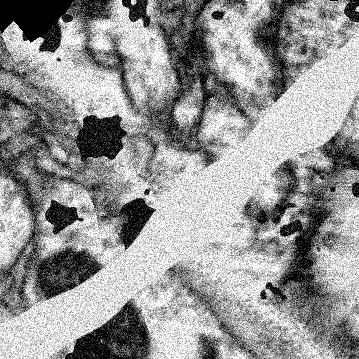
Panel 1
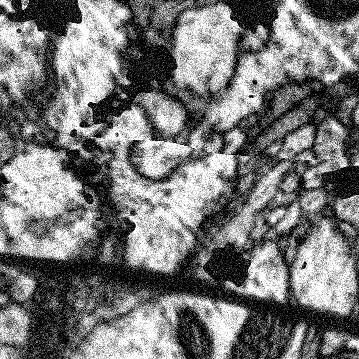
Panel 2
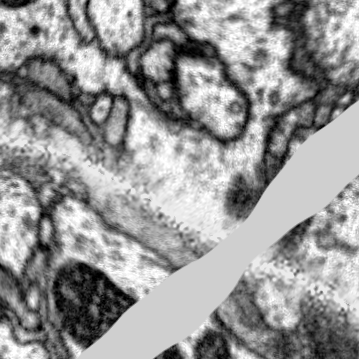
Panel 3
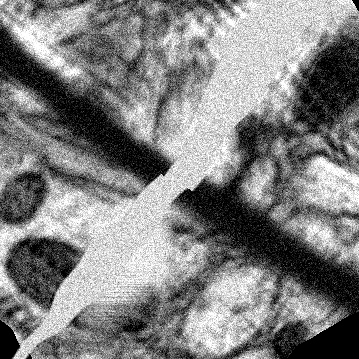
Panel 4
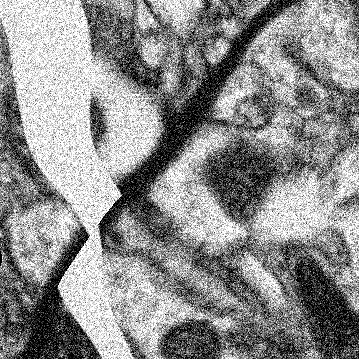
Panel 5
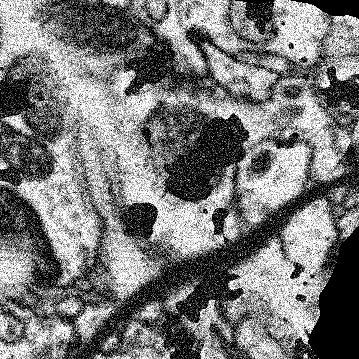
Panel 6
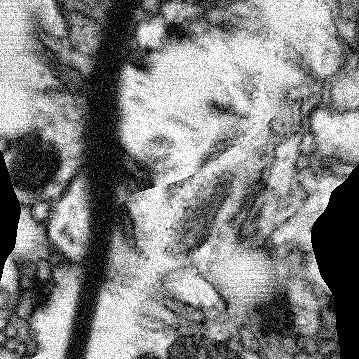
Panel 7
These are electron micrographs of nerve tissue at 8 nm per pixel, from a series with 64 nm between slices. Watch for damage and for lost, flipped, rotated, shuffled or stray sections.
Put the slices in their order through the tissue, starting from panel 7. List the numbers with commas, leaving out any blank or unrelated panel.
7, 6, 5, 4, 3, 2, 1

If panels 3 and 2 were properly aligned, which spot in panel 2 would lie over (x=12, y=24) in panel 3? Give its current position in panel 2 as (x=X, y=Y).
(x=337, y=36)

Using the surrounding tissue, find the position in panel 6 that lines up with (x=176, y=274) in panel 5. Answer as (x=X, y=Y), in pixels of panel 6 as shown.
(x=99, y=200)

